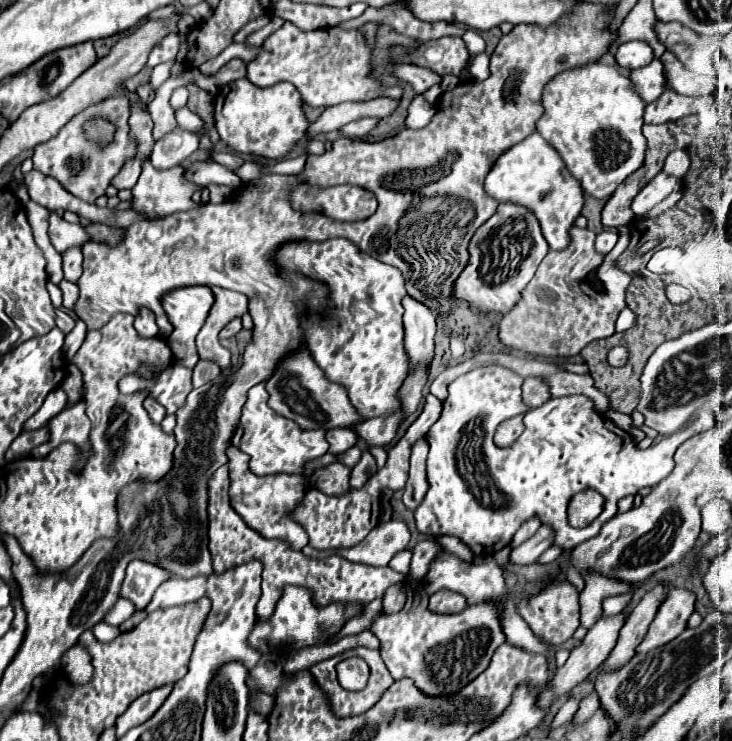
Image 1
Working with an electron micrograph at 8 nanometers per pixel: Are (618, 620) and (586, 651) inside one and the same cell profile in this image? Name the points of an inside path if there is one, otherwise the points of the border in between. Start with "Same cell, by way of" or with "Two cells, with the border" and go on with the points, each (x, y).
Same cell, by way of (603, 638)

